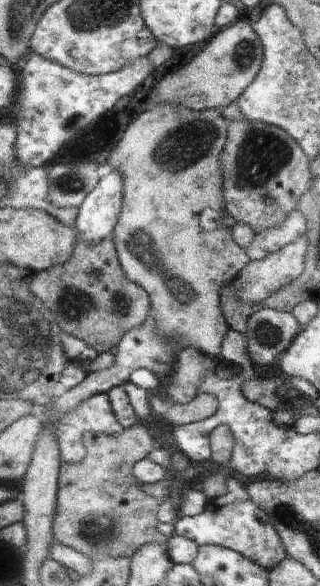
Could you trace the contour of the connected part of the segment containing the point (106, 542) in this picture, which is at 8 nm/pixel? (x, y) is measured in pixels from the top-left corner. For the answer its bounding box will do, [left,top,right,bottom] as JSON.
[54,424,167,561]

